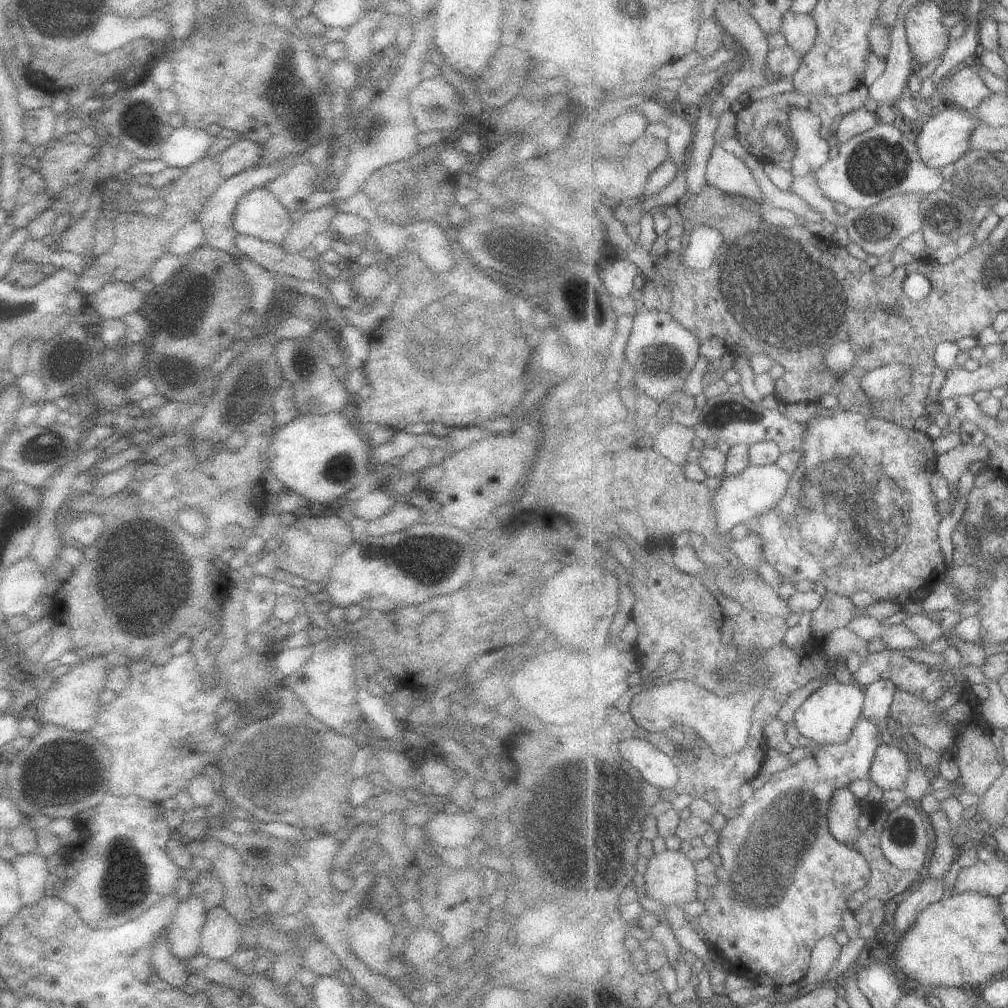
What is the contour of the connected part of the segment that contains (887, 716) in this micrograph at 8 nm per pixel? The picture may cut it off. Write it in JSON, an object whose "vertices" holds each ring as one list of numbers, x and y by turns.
{"vertices":[[881,680,865,689,867,702,863,717,878,723,880,728,885,728,892,718,892,707,899,686,892,681]]}

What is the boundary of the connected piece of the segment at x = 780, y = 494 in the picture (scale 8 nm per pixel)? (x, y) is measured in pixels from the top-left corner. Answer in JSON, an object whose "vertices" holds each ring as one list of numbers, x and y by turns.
{"vertices":[[751,464,740,474,726,477,722,482,720,490,714,496,714,506,716,506,716,516,718,516,718,532,721,536,728,534,734,526,748,522,750,518,758,514,766,514,776,506,788,492,793,475,773,465]]}

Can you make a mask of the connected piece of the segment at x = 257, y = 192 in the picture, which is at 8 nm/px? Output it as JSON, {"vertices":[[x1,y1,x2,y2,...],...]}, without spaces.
{"vertices":[[267,186,253,188,242,196,233,216,233,227,237,233,279,245,286,238,295,220,294,214,290,214,282,206]]}

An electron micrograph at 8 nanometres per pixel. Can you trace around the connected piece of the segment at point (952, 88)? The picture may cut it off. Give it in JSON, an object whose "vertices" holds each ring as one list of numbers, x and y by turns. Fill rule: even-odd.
{"vertices":[[977,61,970,67,966,67,956,74,946,77,945,83,932,87,933,98,931,102,940,107,948,104,973,111,985,98,991,97,993,93,988,84,980,78,978,68,982,64],[935,88,941,89,938,92]]}

